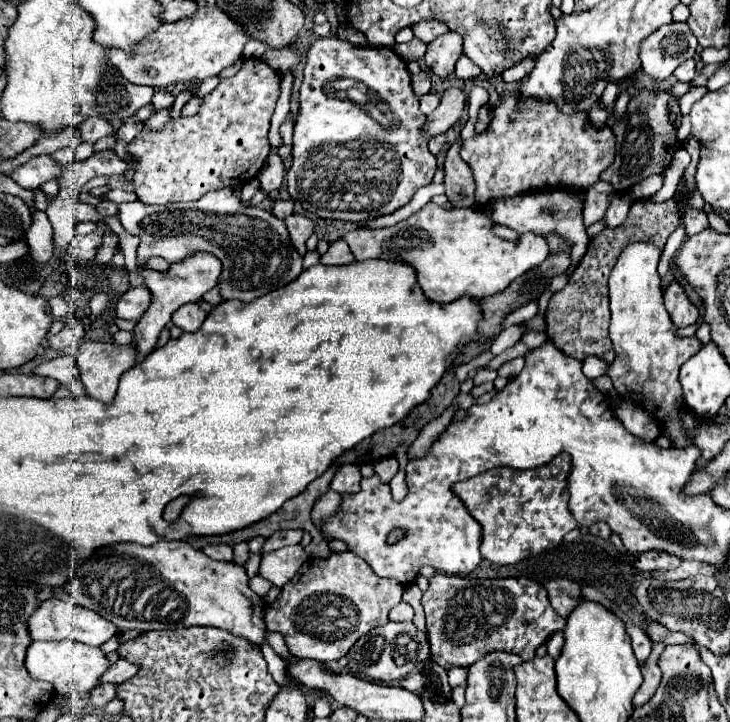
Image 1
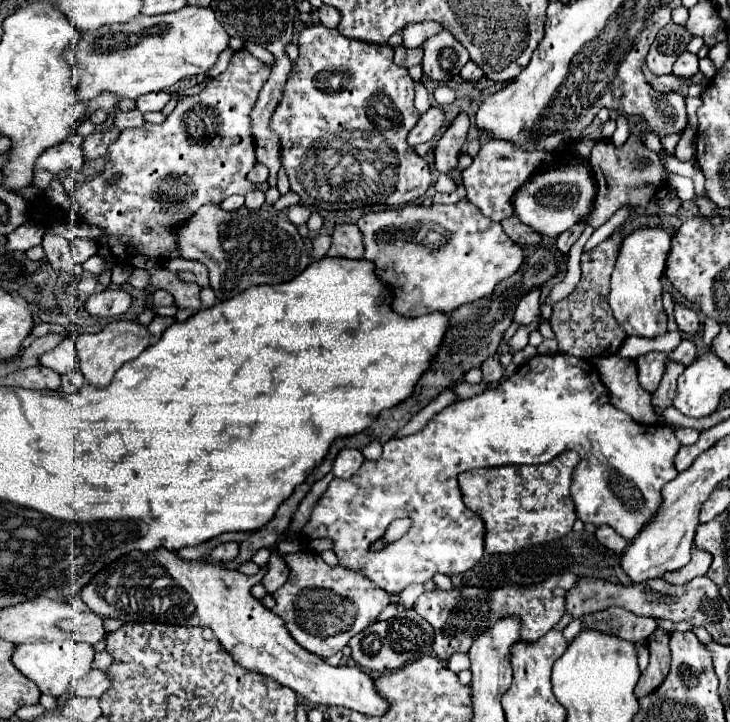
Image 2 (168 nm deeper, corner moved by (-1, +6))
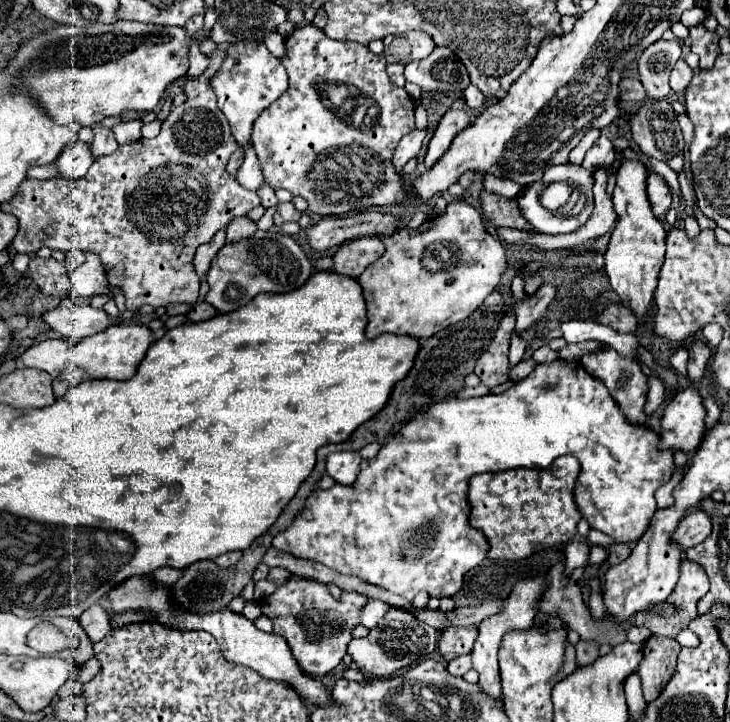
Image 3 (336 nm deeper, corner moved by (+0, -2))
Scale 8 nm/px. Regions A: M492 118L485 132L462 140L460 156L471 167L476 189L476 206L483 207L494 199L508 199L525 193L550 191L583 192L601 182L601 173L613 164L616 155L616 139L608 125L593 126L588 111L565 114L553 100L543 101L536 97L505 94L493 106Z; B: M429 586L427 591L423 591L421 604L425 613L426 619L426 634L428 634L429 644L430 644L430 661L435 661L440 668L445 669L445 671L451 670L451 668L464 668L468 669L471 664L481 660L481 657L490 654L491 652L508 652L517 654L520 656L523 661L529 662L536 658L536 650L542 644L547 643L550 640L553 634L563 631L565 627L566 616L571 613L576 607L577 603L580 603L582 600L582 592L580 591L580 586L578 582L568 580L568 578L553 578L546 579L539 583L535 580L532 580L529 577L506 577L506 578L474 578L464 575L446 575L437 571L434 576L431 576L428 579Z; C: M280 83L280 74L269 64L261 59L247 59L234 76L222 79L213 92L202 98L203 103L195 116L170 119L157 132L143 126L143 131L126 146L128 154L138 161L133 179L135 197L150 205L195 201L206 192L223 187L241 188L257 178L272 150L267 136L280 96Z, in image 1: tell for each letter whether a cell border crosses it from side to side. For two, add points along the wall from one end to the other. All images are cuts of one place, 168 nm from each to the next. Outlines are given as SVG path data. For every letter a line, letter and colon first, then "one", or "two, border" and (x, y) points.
A: one
B: two, border (542, 583), (541, 585), (547, 593), (551, 606), (565, 618)
C: one

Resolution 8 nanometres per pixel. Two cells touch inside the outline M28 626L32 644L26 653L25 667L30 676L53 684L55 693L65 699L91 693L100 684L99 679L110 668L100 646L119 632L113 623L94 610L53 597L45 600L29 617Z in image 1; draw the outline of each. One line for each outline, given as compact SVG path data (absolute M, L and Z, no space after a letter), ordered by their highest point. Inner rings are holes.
M55 597L45 600L39 606L39 609L29 617L28 626L32 641L76 640L77 643L94 647L100 647L119 632L113 623L94 610Z
M51 640L32 641L26 653L25 667L30 676L53 684L55 693L68 699L67 696L77 694L80 697L85 692L91 693L100 684L99 679L110 668L110 663L100 647L77 643L76 640Z

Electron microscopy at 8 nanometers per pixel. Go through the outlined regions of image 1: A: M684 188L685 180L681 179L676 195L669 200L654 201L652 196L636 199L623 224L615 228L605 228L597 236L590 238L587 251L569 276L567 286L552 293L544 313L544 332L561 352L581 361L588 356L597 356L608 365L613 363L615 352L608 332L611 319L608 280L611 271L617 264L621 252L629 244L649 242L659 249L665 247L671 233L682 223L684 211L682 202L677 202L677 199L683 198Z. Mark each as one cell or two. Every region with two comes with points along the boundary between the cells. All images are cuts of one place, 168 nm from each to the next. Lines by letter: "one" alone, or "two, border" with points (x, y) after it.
A: one

